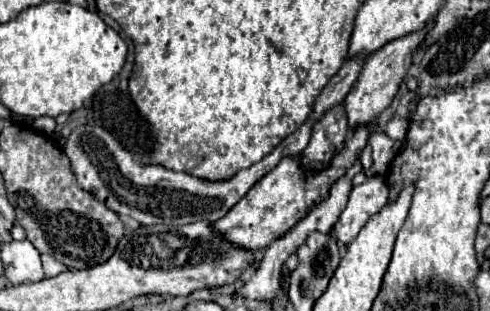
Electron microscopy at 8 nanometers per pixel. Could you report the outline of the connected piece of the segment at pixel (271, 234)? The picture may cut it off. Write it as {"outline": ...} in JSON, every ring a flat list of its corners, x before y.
{"outline":[[362,125,356,127,352,137,346,141,344,149,340,155,336,155,330,161,330,167,318,173,306,173,300,169,300,157,284,157,268,175,264,175,254,187,218,221,212,223,212,229,222,235,228,243,246,249,246,251,256,251,268,247,272,241,288,233,298,219,302,219,314,203,318,203,322,197,328,195,330,185,346,173,346,169,358,159,360,151,364,149,366,141,370,137,370,127]]}

